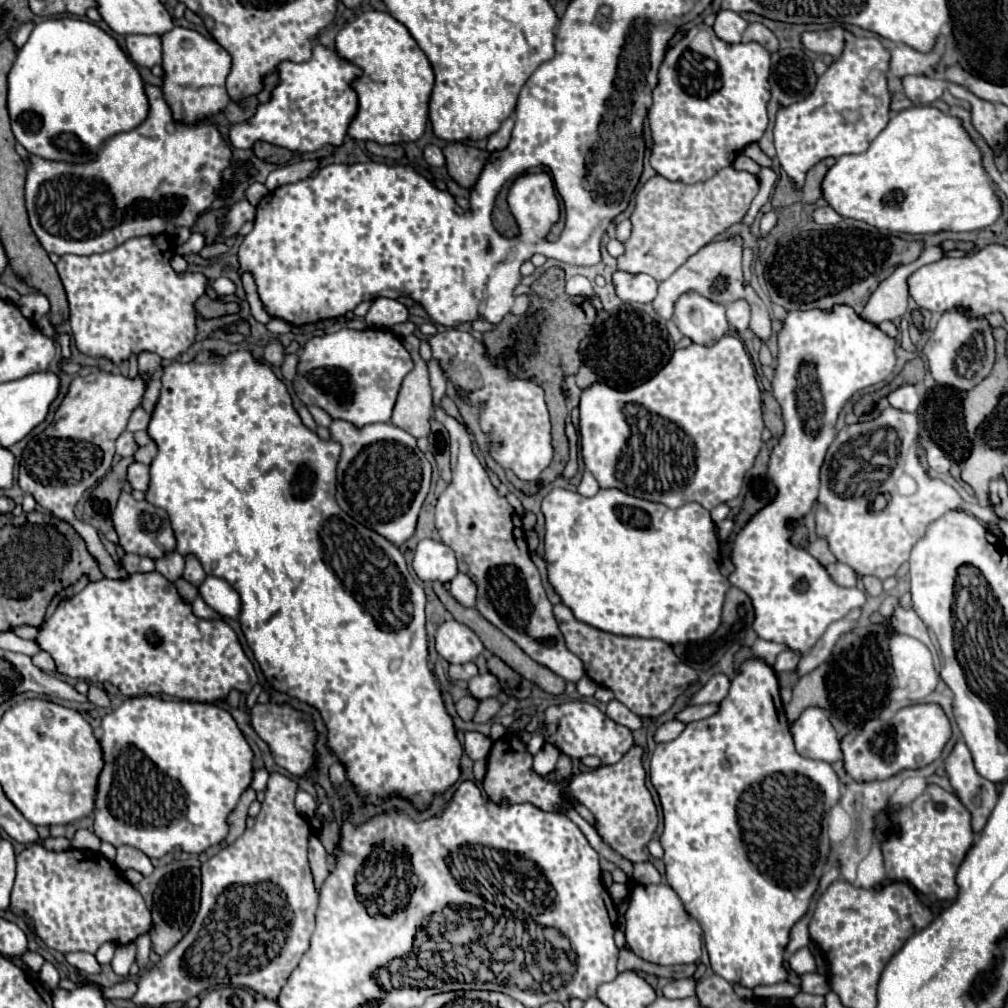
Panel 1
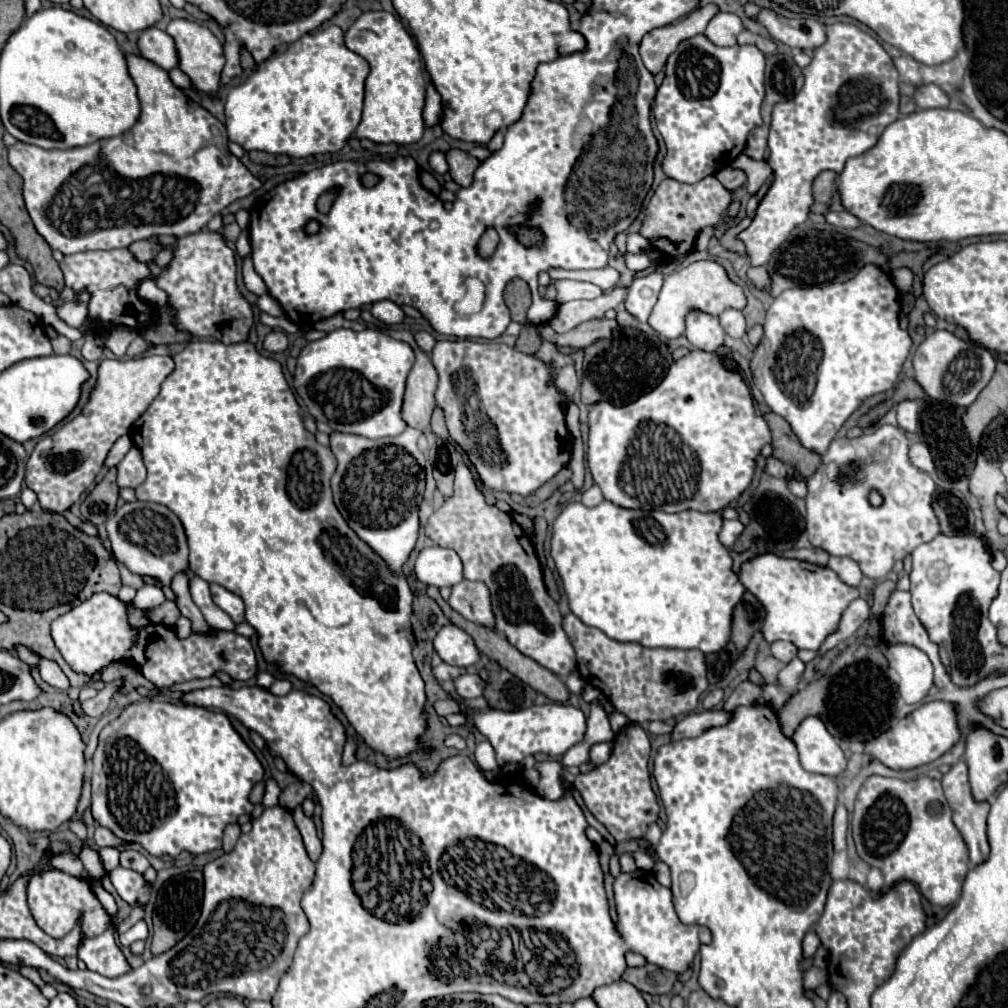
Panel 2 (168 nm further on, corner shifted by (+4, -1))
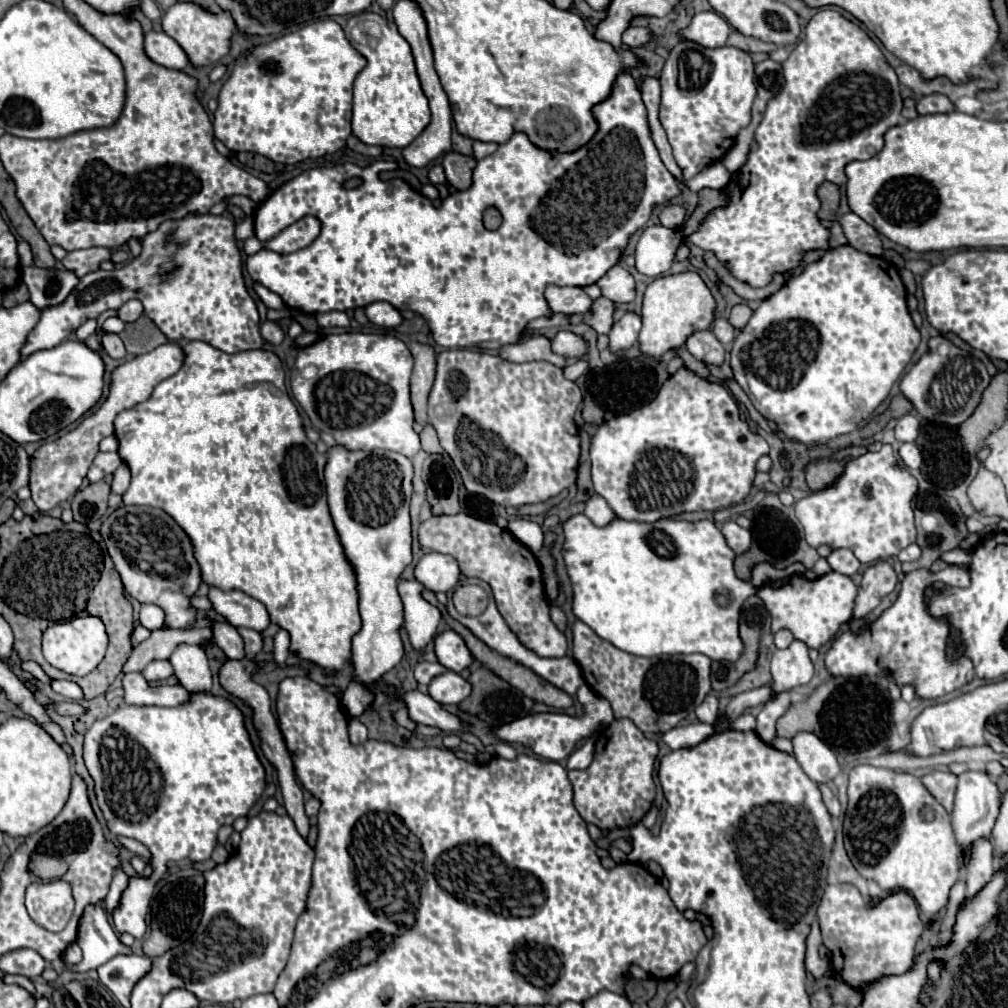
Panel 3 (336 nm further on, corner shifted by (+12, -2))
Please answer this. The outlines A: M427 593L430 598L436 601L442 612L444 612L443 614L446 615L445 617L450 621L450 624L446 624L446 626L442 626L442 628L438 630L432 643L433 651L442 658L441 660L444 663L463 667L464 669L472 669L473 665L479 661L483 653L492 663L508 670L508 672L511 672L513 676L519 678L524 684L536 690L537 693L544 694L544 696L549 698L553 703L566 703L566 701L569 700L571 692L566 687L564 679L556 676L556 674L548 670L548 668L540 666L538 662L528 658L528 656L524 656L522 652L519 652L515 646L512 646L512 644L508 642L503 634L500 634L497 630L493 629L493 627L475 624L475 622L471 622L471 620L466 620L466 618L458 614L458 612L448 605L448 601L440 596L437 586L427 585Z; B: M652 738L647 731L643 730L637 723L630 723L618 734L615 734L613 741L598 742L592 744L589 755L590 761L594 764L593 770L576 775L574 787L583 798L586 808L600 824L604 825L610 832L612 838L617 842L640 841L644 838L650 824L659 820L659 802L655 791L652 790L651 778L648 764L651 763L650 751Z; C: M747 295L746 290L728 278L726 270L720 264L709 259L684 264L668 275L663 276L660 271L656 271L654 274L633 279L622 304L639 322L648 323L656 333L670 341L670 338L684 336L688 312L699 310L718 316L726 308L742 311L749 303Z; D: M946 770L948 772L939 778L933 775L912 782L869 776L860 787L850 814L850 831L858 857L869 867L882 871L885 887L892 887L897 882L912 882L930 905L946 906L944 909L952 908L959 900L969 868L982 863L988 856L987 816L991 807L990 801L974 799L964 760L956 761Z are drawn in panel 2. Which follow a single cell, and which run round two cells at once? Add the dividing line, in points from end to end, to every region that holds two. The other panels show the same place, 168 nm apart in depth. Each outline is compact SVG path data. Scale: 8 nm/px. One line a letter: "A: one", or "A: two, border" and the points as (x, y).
A: two, border (450, 623), (454, 623), (465, 631), (481, 653)
B: two, border (613, 741), (609, 758), (600, 765), (595, 766)
C: two, border (664, 276), (657, 299), (647, 317), (647, 322)
D: two, border (939, 777), (942, 791), (951, 811), (952, 821), (967, 847), (969, 862), (972, 865)

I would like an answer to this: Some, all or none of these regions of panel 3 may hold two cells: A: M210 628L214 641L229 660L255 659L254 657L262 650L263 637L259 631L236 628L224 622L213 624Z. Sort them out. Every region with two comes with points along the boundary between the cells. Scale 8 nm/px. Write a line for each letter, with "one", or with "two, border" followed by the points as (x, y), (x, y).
A: two, border (237, 628), (236, 630), (241, 636), (244, 645), (246, 657)

